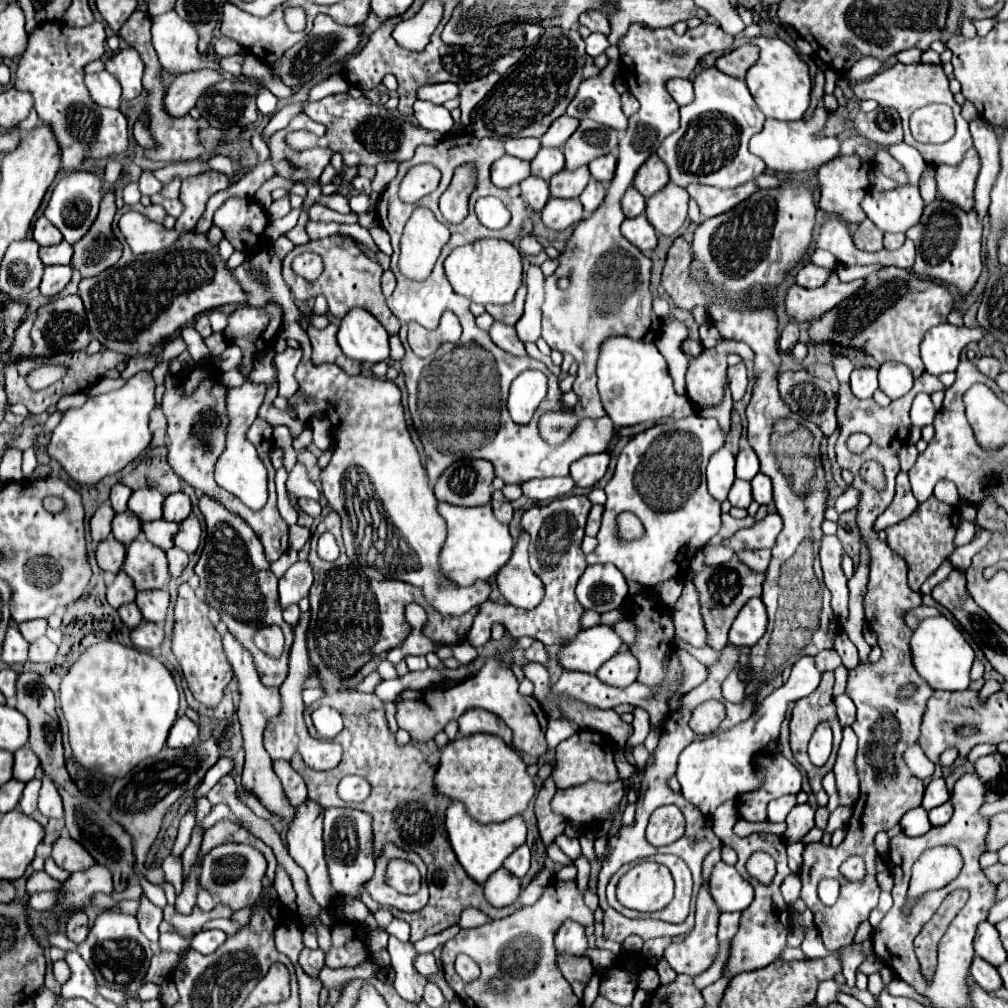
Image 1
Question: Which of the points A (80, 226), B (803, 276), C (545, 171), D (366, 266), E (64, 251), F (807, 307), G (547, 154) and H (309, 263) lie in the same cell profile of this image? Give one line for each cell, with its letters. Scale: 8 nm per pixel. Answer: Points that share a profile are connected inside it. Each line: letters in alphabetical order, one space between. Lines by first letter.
A
B
C G
D
E
F
H

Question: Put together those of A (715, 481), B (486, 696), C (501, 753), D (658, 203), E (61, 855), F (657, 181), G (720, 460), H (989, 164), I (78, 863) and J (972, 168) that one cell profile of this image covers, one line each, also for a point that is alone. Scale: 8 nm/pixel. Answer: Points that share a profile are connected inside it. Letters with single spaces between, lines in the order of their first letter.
A G
B
C
D
E I
F
H
J

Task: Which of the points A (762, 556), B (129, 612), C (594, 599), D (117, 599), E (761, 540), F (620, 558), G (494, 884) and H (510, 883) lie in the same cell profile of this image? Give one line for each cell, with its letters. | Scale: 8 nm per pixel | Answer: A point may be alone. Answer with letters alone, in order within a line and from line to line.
A
B
C
D
E
F
G H

